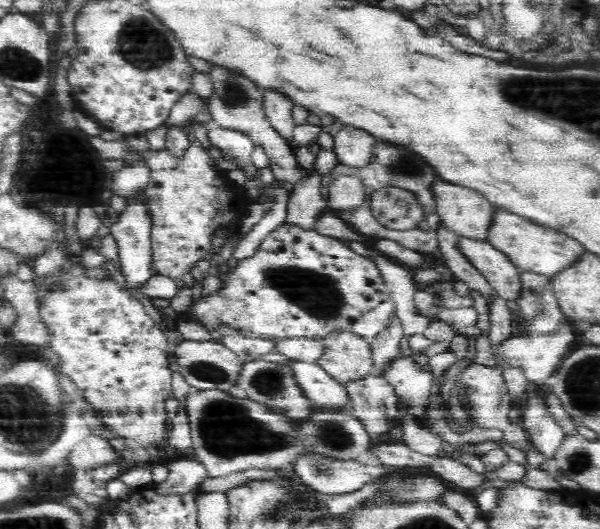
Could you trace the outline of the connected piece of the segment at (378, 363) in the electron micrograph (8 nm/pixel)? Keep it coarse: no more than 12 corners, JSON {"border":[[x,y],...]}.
{"border":[[390,313],[371,339],[375,367],[381,370],[400,352],[401,319]]}

